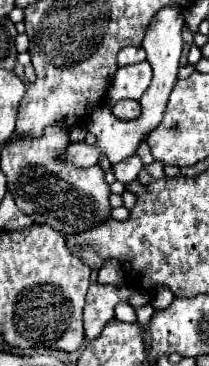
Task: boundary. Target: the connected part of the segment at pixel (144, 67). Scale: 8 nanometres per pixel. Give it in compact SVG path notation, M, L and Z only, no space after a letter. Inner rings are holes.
M147 61L117 69L113 83L107 91L107 103L115 103L119 99L139 99L147 91L151 77L153 71Z

